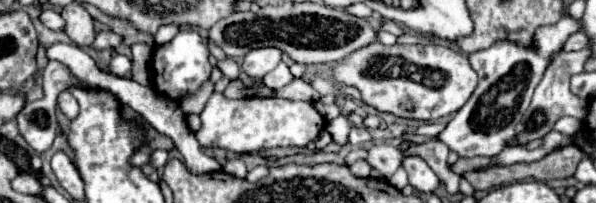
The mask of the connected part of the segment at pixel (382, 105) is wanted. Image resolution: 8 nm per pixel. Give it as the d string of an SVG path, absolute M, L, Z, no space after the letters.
M364 46L332 68L336 84L352 86L360 92L362 102L378 112L390 112L400 118L438 120L456 114L470 98L478 84L478 76L468 58L446 46Z

